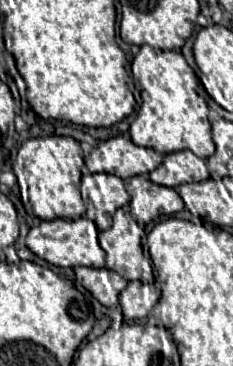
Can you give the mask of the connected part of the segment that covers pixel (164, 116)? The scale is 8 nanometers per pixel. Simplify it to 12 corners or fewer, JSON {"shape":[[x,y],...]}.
{"shape":[[141,46],[129,128],[161,154],[215,144],[205,90],[181,51]]}

